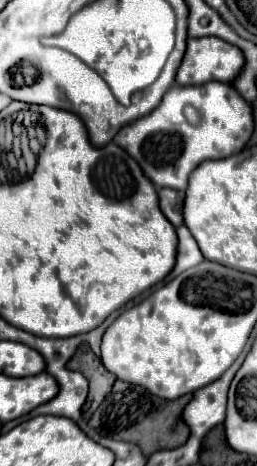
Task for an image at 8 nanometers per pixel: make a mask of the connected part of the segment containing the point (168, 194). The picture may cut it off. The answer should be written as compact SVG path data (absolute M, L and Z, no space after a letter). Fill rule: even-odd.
M173 188L159 190L159 206L175 228L179 228L183 224L183 198L185 198L185 194L179 190L173 190Z

